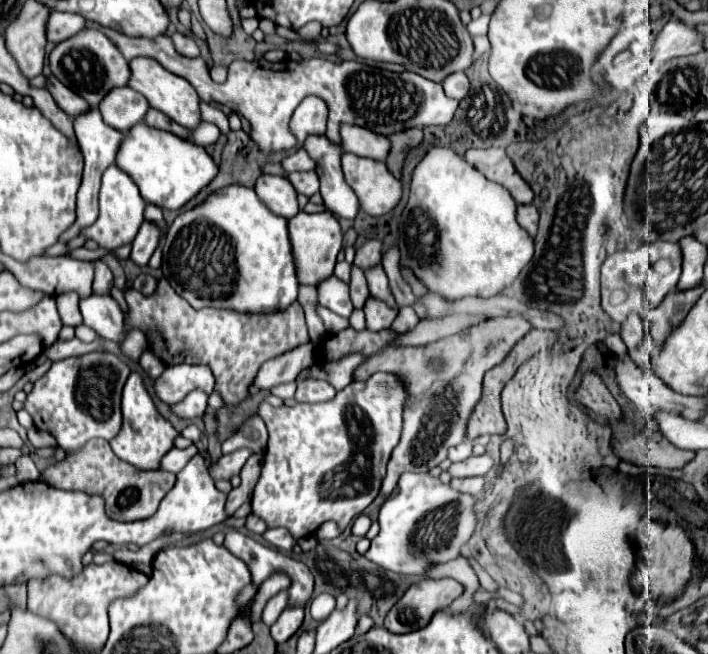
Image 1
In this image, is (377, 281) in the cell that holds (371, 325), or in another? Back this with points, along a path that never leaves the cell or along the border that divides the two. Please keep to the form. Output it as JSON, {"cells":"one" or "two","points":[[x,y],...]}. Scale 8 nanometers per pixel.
{"cells":"two","points":[[370,295],[373,295],[378,299],[383,299],[384,301],[387,301],[391,306],[396,305]]}

